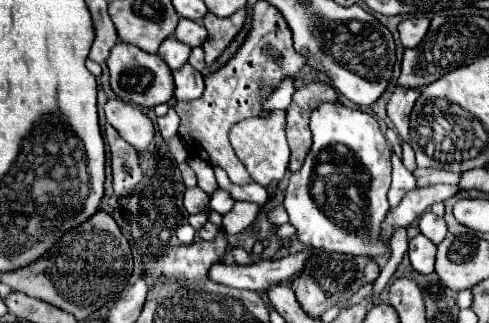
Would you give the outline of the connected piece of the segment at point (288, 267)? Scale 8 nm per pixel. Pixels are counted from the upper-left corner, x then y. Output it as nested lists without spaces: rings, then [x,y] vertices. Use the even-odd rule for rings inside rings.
[[[309,248],[295,256],[285,256],[281,260],[257,260],[249,266],[231,264],[231,262],[221,260],[209,268],[207,276],[209,280],[223,284],[223,286],[265,292],[271,284],[279,284],[279,282],[285,282],[297,276],[299,270],[303,270],[305,260],[315,252],[317,252],[315,248]]]

